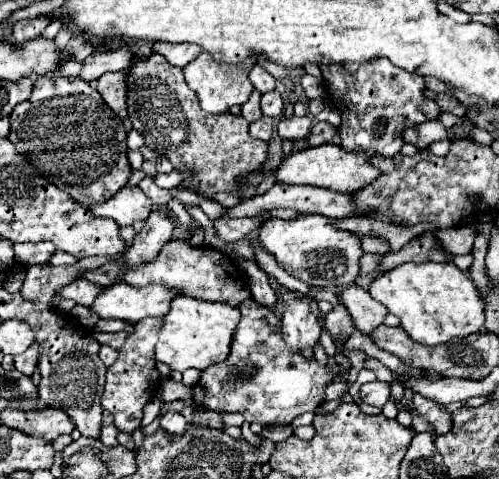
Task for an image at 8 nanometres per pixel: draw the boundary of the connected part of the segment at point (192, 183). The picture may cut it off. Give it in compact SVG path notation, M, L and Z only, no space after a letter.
M150 55L148 59L140 57L132 59L128 67L128 119L132 121L134 129L144 137L146 147L154 147L154 151L166 157L176 171L192 173L188 179L180 183L182 187L192 189L208 199L212 199L218 193L232 193L238 195L240 199L256 195L256 187L244 187L240 179L260 169L260 165L268 157L268 143L252 139L252 135L248 135L248 121L244 117L232 115L230 111L222 115L210 115L202 111L194 91L184 81L182 69L172 67L164 57Z

